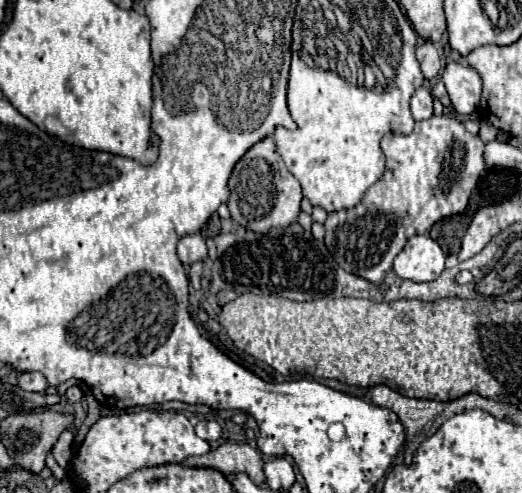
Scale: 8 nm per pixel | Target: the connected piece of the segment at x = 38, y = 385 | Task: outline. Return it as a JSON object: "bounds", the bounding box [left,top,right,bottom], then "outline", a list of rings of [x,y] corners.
{"bounds":[18,372,48,392],"outline":[[[24,372],[18,378],[18,386],[28,392],[44,392],[48,388],[48,382],[40,372]]]}

